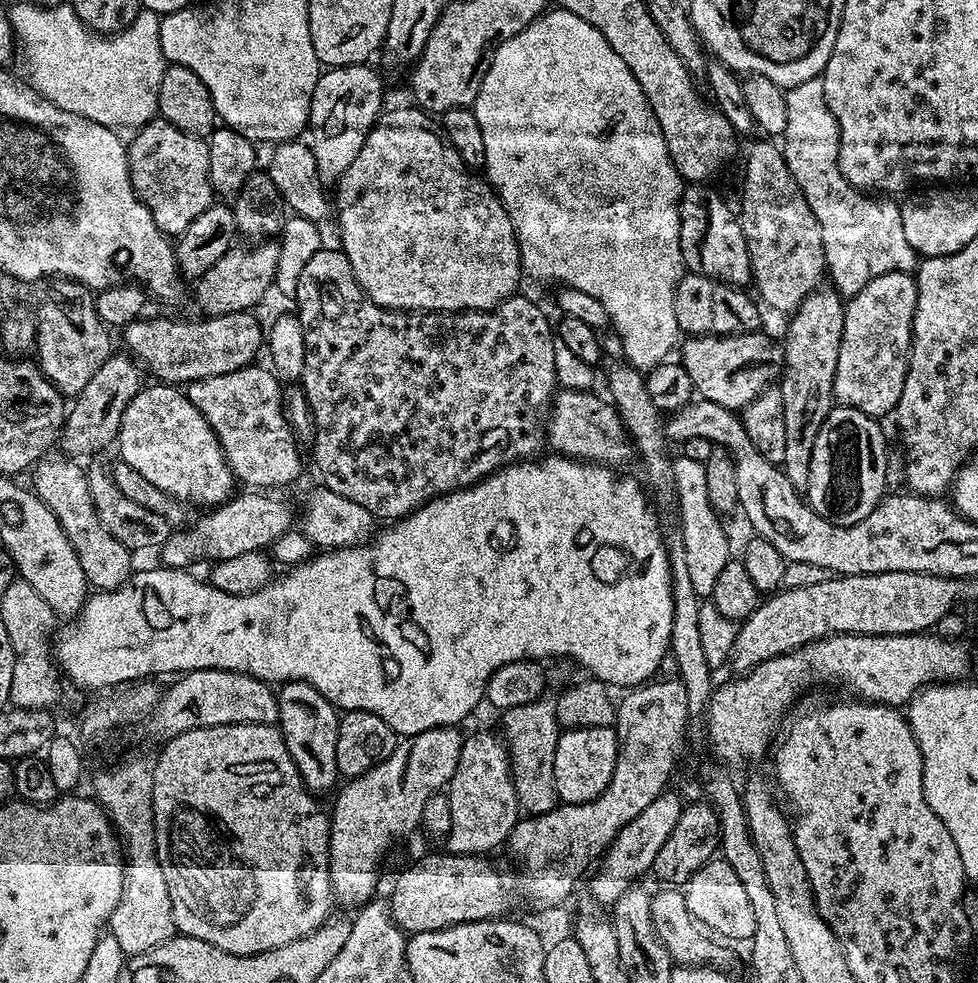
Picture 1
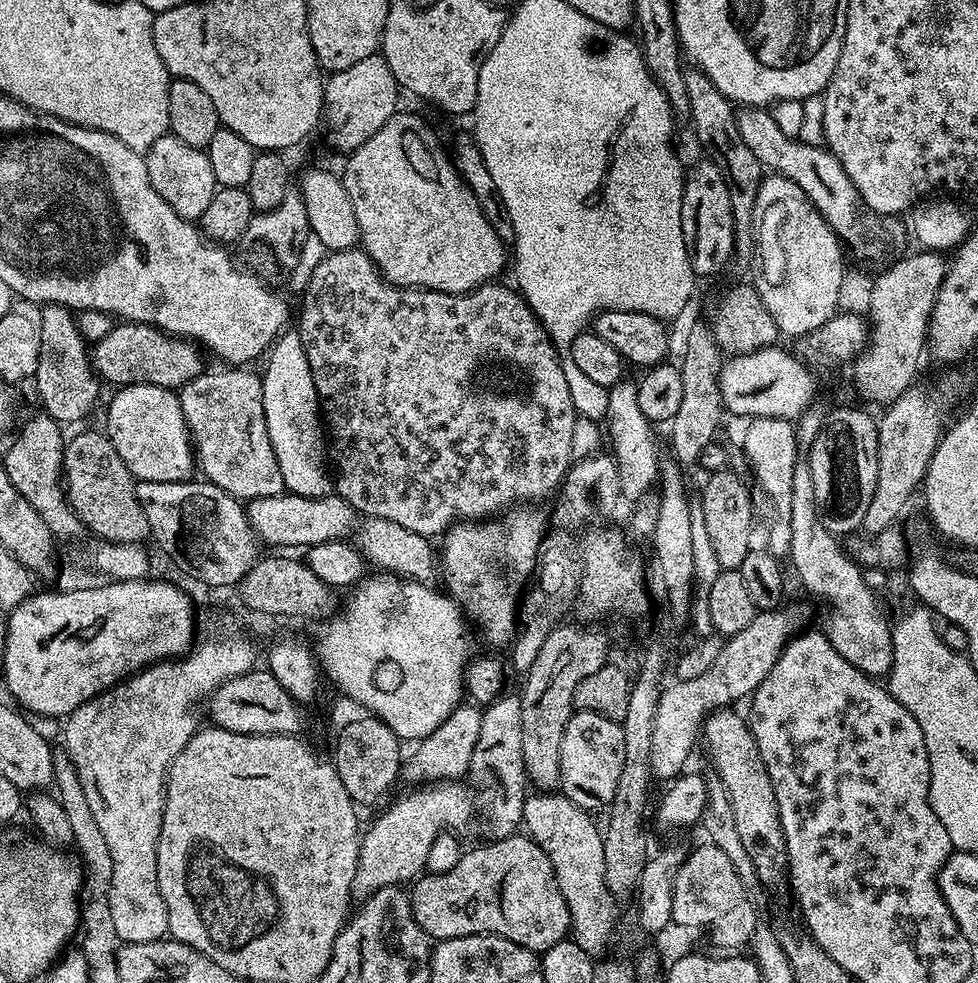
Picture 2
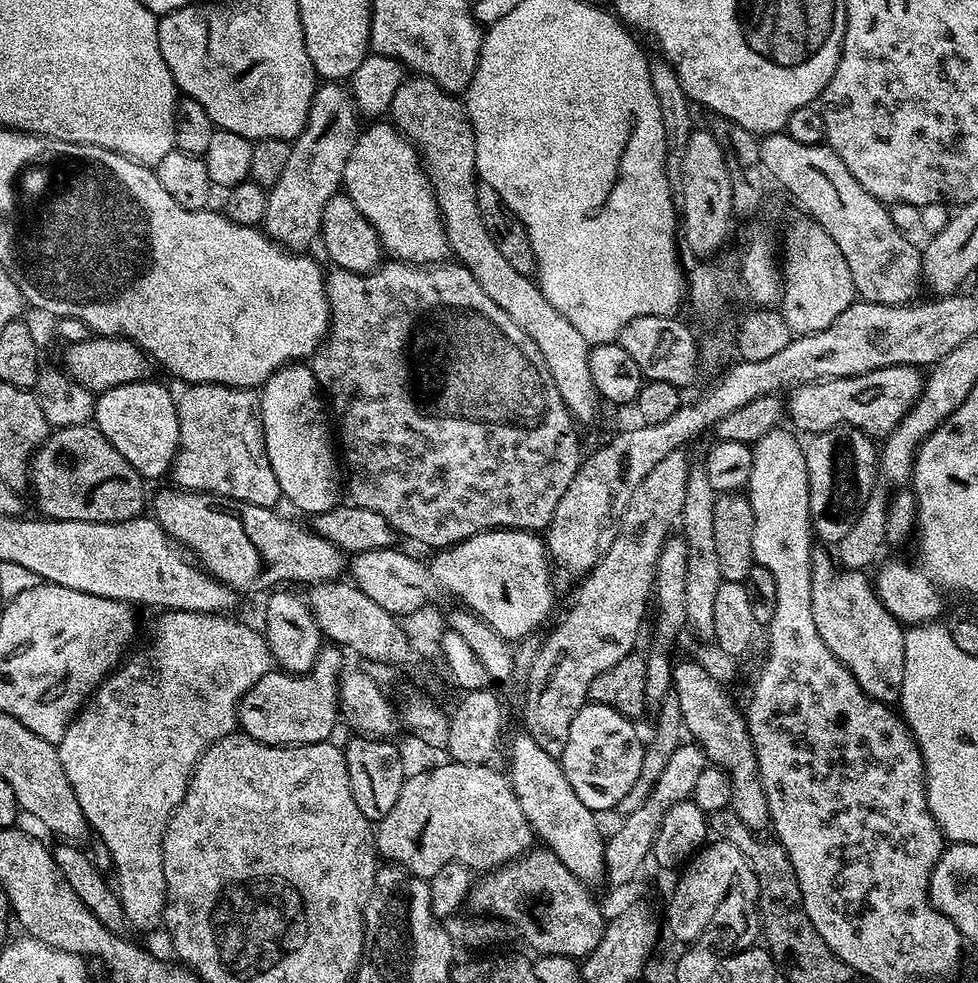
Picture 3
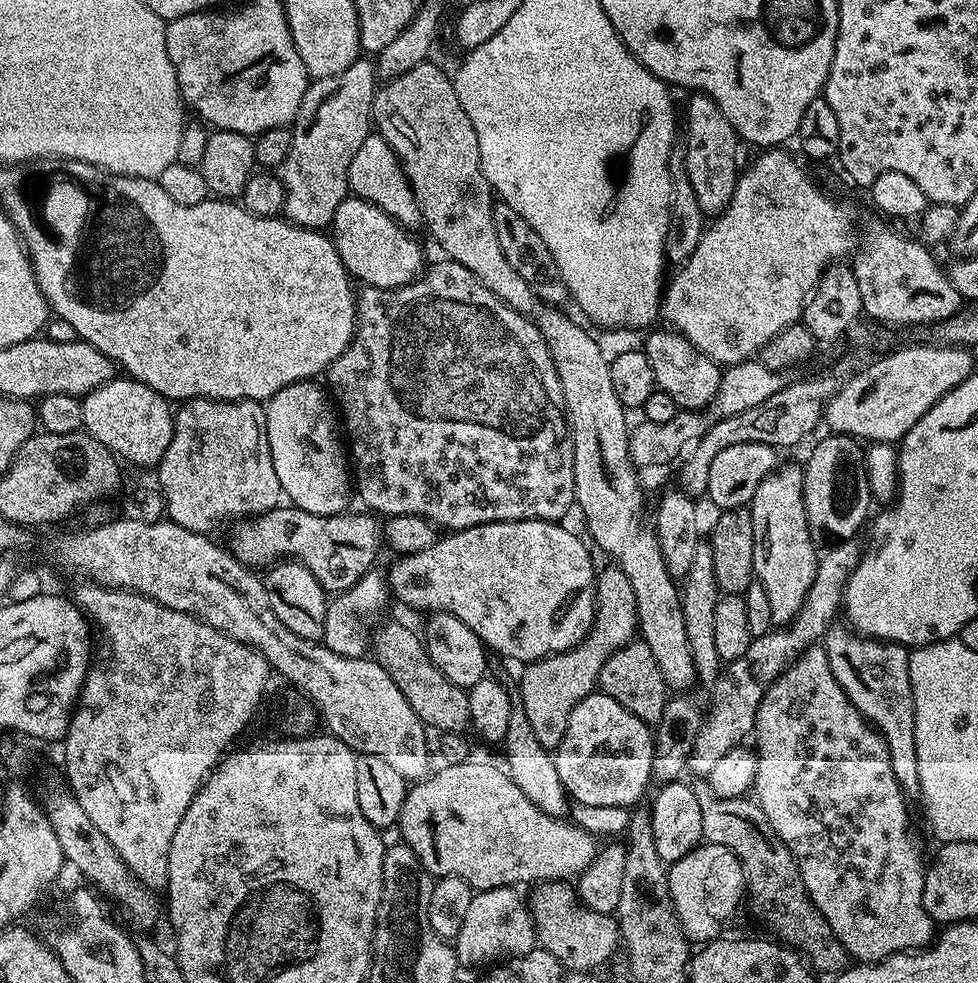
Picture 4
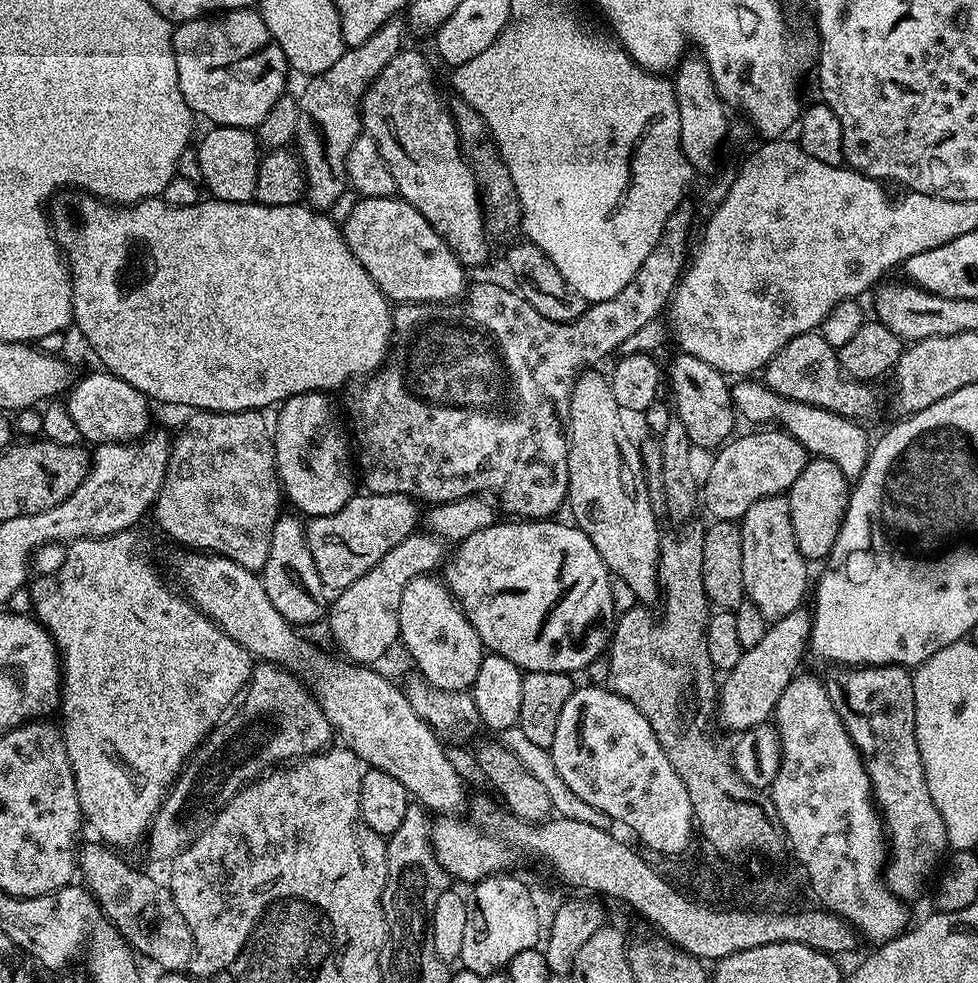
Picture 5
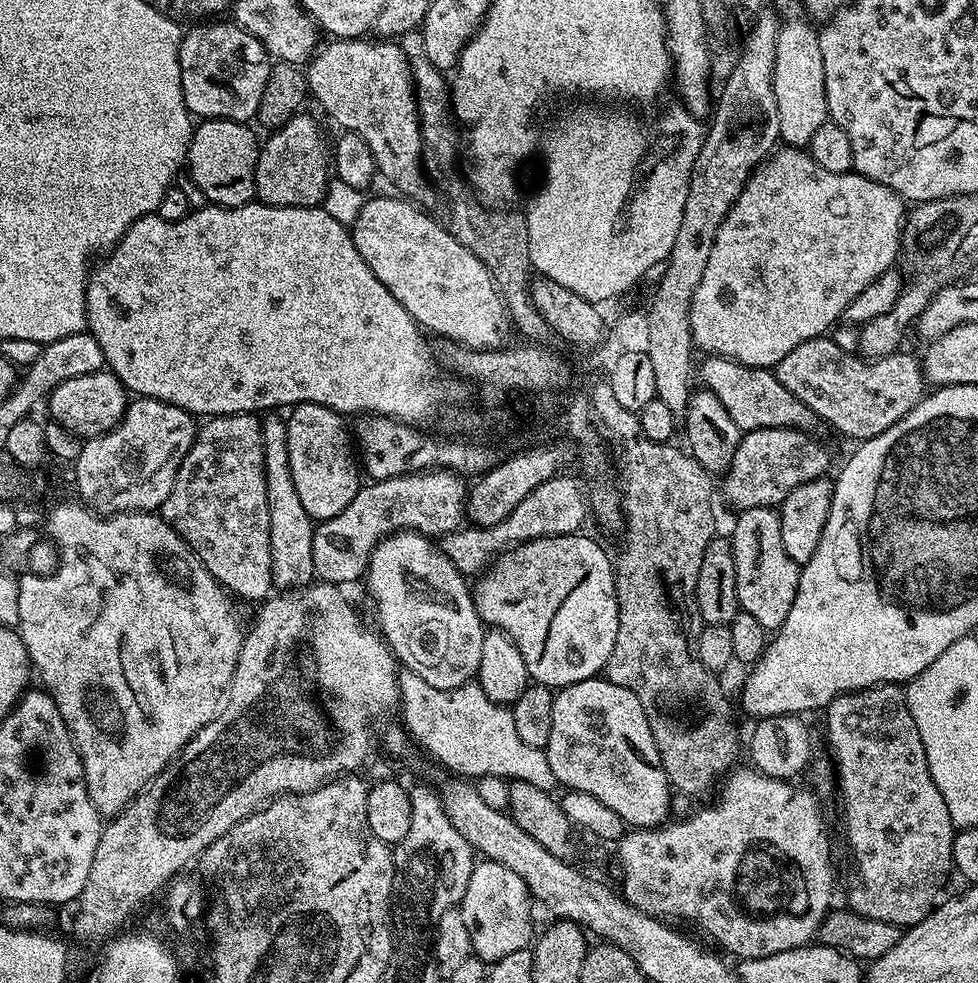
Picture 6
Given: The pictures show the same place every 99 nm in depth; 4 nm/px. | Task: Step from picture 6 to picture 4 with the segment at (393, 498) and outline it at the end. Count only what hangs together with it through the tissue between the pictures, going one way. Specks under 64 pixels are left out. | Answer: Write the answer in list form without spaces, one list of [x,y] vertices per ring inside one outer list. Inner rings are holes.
[[[295,506],[284,507],[233,523],[232,555],[253,570],[264,570],[286,559],[296,560],[318,578],[328,594],[344,592],[374,568],[376,551],[382,548],[382,528],[375,515],[360,510],[357,516],[319,516]]]

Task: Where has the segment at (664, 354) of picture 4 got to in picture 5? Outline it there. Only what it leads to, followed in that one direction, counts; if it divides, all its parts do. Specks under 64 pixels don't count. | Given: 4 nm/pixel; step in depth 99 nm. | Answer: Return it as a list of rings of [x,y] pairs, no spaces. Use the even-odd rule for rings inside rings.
[[[677,351],[675,355],[668,364],[668,370],[666,366],[666,384],[672,387],[670,404],[674,415],[685,426],[691,445],[697,449],[719,449],[733,435],[732,423],[738,420],[732,407],[729,381],[725,373],[710,366],[710,362],[702,362],[702,358],[694,358],[694,354]]]

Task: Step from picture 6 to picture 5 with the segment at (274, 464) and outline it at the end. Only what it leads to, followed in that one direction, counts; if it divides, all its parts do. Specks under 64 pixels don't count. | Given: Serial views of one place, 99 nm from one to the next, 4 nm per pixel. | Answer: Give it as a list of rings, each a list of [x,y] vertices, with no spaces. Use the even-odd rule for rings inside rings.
[[[281,514],[274,522],[274,530],[270,534],[270,554],[262,569],[262,579],[270,602],[274,602],[274,610],[278,610],[278,614],[282,614],[289,624],[301,626],[314,623],[319,616],[321,619],[325,615],[326,604],[320,601],[320,592],[325,591],[325,586],[310,554],[305,521],[296,516]]]

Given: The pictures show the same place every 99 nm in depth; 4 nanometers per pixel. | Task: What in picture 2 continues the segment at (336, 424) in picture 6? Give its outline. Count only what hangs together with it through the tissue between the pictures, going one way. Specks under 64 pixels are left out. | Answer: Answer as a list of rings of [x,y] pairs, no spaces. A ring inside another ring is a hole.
[[[285,331],[267,353],[267,360],[268,365],[262,371],[262,406],[270,446],[274,446],[274,458],[278,458],[278,470],[282,470],[285,489],[291,495],[310,499],[327,496],[333,491],[334,476],[326,447],[326,425],[299,331]]]

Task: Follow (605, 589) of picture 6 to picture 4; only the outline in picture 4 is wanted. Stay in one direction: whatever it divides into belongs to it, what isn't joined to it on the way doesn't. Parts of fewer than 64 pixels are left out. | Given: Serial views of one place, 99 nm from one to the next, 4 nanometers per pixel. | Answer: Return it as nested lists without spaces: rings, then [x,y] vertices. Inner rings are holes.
[[[508,520],[506,523],[479,524],[458,532],[451,531],[439,537],[435,544],[427,547],[426,550],[420,550],[408,556],[400,556],[397,559],[398,562],[393,564],[391,570],[387,571],[386,577],[389,588],[396,602],[398,600],[410,608],[426,610],[425,612],[448,612],[451,616],[462,621],[464,625],[469,626],[470,630],[474,630],[487,649],[491,651],[493,649],[502,656],[520,660],[522,664],[532,663],[533,660],[540,660],[542,657],[554,653],[565,652],[565,650],[580,643],[592,627],[595,616],[595,593],[591,588],[595,583],[596,569],[594,570],[592,564],[588,550],[589,545],[586,542],[585,545],[572,531],[564,528],[564,526],[561,523],[549,520]]]

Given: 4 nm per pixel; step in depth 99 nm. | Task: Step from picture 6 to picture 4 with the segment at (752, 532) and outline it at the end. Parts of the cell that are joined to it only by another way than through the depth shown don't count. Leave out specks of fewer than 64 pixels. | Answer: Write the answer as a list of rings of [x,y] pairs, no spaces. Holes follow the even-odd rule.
[[[781,463],[754,490],[750,505],[754,522],[754,566],[753,577],[770,598],[772,623],[787,626],[798,614],[810,582],[814,582],[818,548],[812,545],[814,533],[808,527],[808,515],[804,505],[804,470],[798,463]]]

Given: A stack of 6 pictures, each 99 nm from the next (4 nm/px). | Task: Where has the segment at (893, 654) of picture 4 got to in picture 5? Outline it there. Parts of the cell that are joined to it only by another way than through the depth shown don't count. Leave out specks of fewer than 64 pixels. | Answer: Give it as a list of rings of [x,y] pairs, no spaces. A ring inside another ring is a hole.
[[[899,664],[832,666],[823,677],[830,702],[859,750],[872,783],[872,799],[880,810],[889,857],[884,883],[899,900],[912,902],[924,888],[936,863],[949,851],[946,822],[930,798],[922,754],[918,754],[914,718],[913,673]]]

